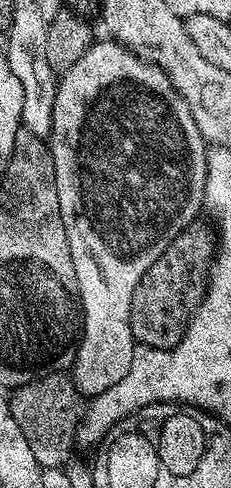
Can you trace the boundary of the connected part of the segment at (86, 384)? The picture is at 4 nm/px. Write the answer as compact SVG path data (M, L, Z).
M103 38L103 41L92 43L89 50L85 50L85 54L81 54L81 58L77 58L77 62L73 62L73 66L68 72L62 73L58 77L57 87L55 89L55 101L53 102L53 126L49 137L49 147L53 158L55 159L55 177L57 178L57 198L61 202L61 222L65 222L65 234L69 238L69 254L73 254L73 266L77 274L77 286L79 287L79 301L83 304L83 339L79 341L79 353L73 365L73 379L75 387L79 389L84 397L92 398L101 395L105 390L109 390L109 386L117 386L117 382L121 382L125 378L125 374L129 374L129 366L133 362L133 358L137 354L137 345L133 334L131 333L131 303L133 302L133 290L137 286L137 282L141 282L141 278L145 274L145 270L149 270L149 266L153 266L153 262L157 262L157 258L161 258L161 254L165 254L165 250L176 240L180 234L187 231L196 223L195 220L199 216L199 211L204 211L205 201L203 191L205 190L205 178L207 177L207 149L209 147L204 140L201 130L197 130L197 122L193 122L193 114L189 110L189 106L185 102L185 98L181 98L181 94L173 86L173 82L163 73L155 64L149 64L147 61L135 56L127 48L121 44L116 44L110 38Z

